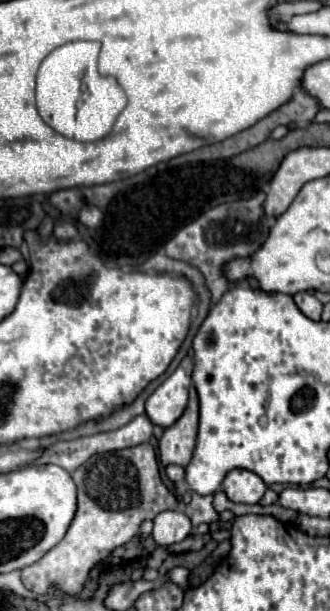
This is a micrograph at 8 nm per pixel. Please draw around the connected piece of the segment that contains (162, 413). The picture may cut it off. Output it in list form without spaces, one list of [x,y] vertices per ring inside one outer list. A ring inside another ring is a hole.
[[[187,355],[179,363],[179,367],[147,399],[145,409],[155,425],[169,427],[181,417],[181,411],[187,405],[187,389],[191,385],[191,373],[193,373],[193,359]]]

